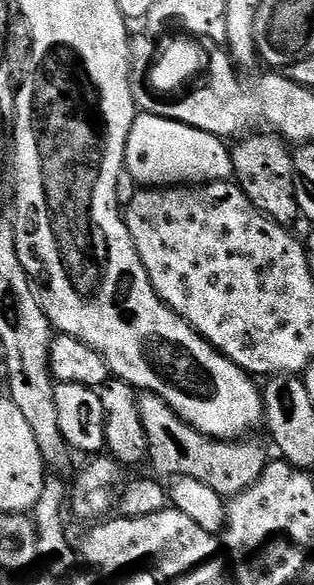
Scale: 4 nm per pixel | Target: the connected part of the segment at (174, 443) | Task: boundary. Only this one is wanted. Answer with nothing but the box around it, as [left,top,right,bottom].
[138,391,269,499]

